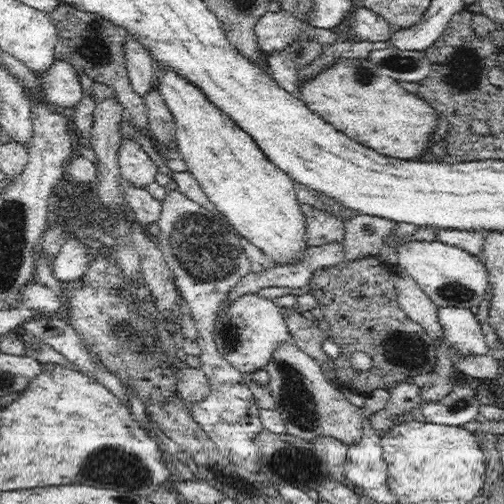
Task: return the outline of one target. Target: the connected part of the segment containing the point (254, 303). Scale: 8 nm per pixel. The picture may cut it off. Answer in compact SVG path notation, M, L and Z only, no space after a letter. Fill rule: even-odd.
M256 293L245 294L231 302L223 313L219 313L213 335L220 356L242 374L252 374L256 370L264 369L278 346L291 341L291 334L280 307Z

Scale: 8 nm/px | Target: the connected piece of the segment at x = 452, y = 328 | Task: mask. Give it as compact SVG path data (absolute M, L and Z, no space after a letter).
M439 306L439 323L444 331L444 339L459 356L491 353L490 344L484 341L484 333L475 314L466 307Z

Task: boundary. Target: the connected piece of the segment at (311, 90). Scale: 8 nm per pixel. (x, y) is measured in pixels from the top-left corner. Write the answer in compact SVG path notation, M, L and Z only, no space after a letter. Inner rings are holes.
M340 59L306 79L299 86L299 93L312 112L318 113L354 142L380 154L416 160L430 151L439 122L436 110L416 94L402 88L399 81L384 74L369 59Z

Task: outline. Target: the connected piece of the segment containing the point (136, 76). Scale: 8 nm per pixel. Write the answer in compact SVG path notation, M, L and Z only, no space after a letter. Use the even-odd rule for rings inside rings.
M128 36L128 43L125 45L125 58L132 88L143 97L150 89L154 88L158 73L156 64L152 57L148 56L144 45L133 36Z

